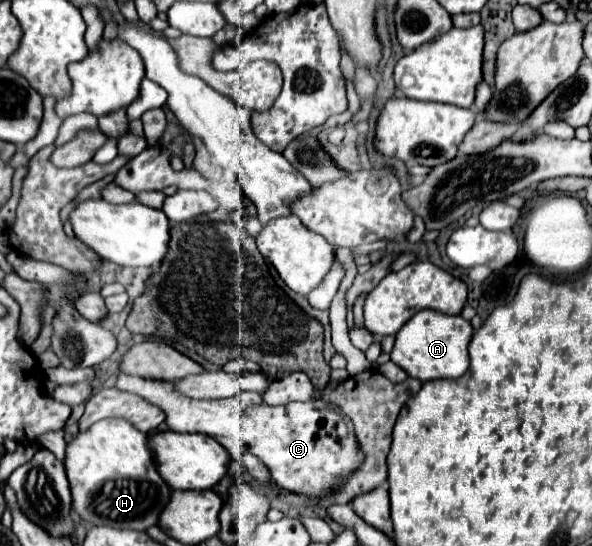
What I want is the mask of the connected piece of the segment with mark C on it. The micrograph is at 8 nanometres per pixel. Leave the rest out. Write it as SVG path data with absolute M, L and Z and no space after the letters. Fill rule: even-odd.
M319 400L289 402L287 406L257 404L247 408L235 444L257 456L281 488L313 500L327 496L345 476L353 474L363 460L351 422Z

